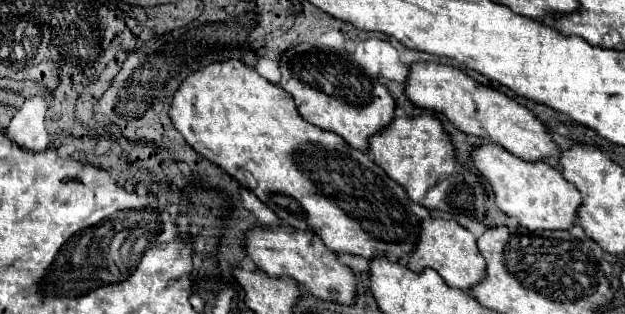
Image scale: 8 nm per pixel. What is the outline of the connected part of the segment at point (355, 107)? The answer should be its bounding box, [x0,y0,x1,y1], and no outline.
[280,43,394,151]

